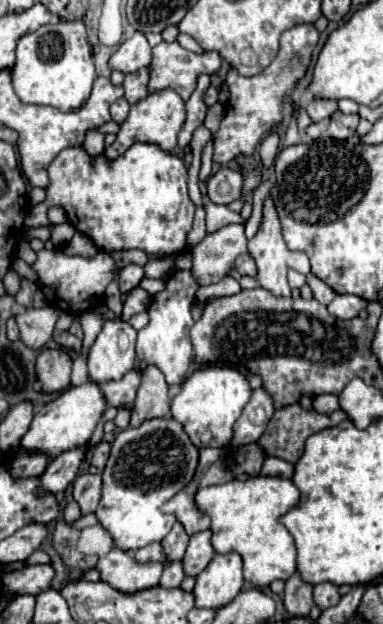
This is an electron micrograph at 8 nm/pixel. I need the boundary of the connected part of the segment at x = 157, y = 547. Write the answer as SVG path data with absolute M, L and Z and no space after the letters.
M153 542L153 544L145 546L145 548L135 550L133 556L135 556L135 560L139 560L139 562L161 562L161 560L165 560L165 556L163 556L163 552L161 552L161 544L157 544L157 542Z

